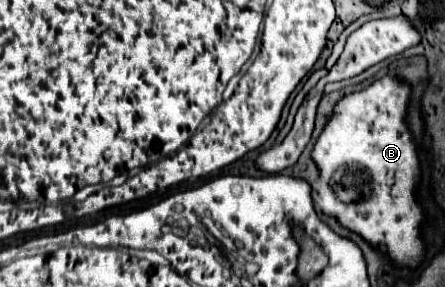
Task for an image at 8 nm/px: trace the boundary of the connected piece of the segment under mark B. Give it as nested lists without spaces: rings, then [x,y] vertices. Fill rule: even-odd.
[[[382,77],[370,87],[346,95],[334,109],[320,139],[314,145],[312,157],[320,167],[320,199],[318,207],[334,215],[344,227],[362,235],[372,245],[384,245],[398,265],[416,267],[424,257],[420,237],[422,213],[414,199],[414,189],[420,179],[420,165],[416,147],[404,125],[410,87],[396,77]],[[346,165],[362,165],[370,171],[372,191],[358,203],[344,203],[338,199],[330,181],[332,175]]]

